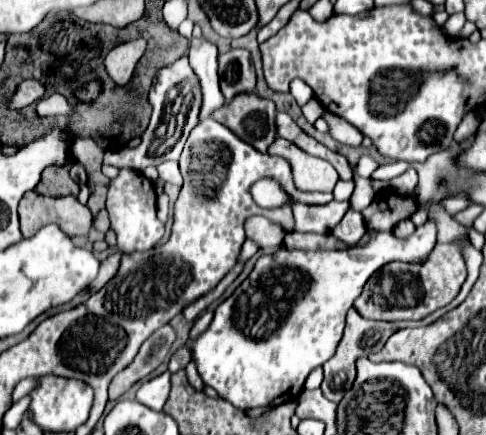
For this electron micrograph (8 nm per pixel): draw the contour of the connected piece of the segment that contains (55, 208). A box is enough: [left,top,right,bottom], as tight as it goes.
[18,190,92,238]

